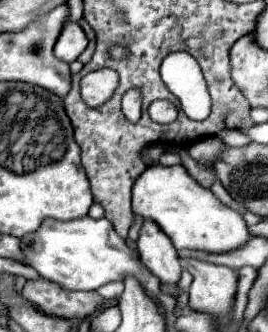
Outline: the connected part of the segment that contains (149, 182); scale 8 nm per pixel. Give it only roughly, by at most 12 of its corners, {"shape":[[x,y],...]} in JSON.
{"shape":[[153,164],[133,184],[133,214],[177,250],[229,252],[243,216],[183,166]]}

